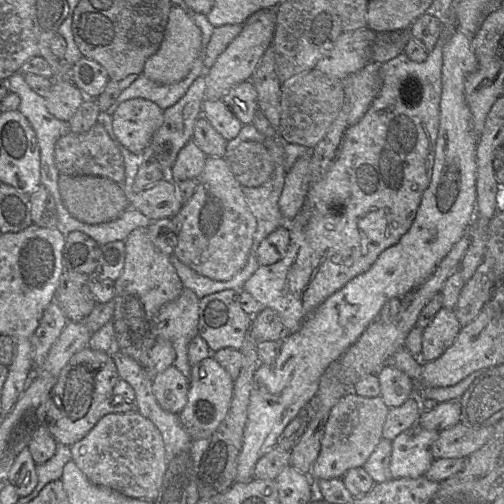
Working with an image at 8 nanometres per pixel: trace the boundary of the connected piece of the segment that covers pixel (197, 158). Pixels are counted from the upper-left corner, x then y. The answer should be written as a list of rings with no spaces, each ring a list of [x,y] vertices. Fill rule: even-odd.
[[[191,139],[178,152],[176,160],[168,172],[173,182],[186,179],[198,179],[204,168],[206,155]]]

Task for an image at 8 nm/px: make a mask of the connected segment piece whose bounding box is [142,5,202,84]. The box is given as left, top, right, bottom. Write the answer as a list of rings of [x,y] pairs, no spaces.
[[[172,5],[162,44],[159,50],[146,61],[142,75],[160,84],[178,83],[190,72],[201,47],[202,34],[199,27],[184,9]]]

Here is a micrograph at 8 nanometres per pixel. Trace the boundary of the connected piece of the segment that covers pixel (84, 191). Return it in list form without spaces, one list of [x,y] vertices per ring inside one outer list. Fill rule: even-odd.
[[[60,174],[58,189],[63,204],[70,215],[86,224],[95,225],[114,220],[130,208],[128,194],[122,185],[108,178]]]

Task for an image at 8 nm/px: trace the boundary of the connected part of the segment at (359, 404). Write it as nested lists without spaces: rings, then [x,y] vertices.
[[[352,391],[332,408],[321,440],[320,453],[312,466],[311,474],[317,479],[340,478],[356,467],[363,467],[379,442],[389,412],[381,396],[363,397]]]

